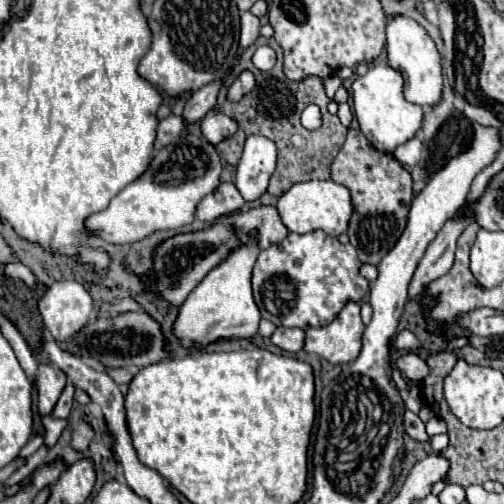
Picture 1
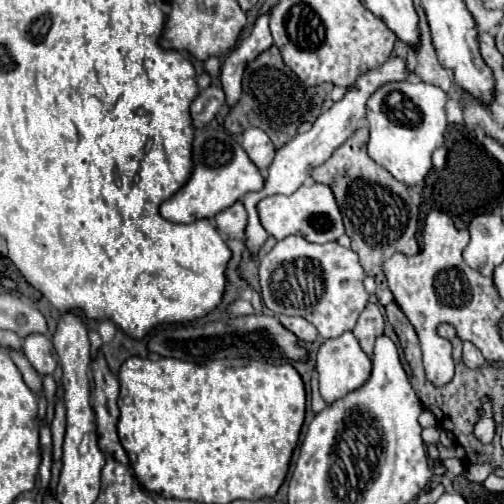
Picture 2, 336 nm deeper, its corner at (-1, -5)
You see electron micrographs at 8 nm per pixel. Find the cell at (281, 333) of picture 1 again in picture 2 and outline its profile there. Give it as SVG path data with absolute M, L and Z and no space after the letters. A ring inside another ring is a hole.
M279 316L279 322L287 330L291 330L305 344L309 344L309 342L313 342L317 338L317 328L311 322L303 320L301 316Z

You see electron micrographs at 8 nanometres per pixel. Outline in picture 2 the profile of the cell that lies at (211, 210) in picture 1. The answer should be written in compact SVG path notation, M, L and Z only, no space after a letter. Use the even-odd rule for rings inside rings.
M235 202L233 206L221 210L215 216L215 226L221 234L235 238L235 240L243 240L245 238L245 226L247 226L247 212L245 212L243 204Z

